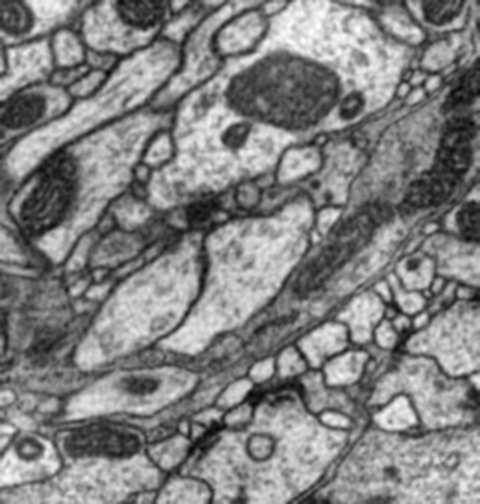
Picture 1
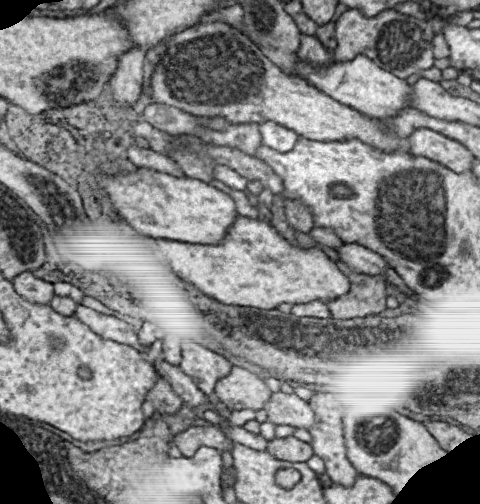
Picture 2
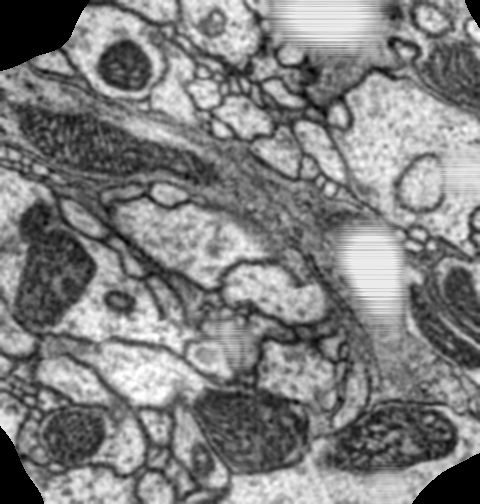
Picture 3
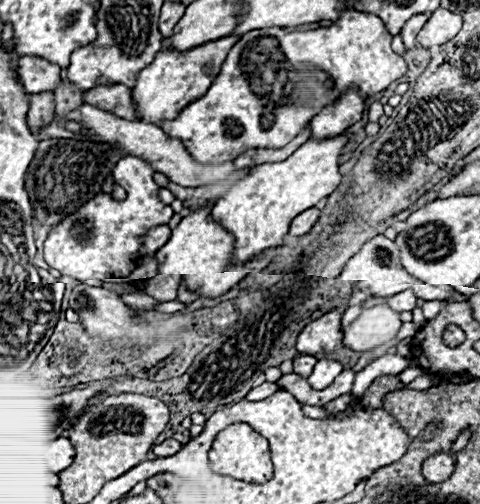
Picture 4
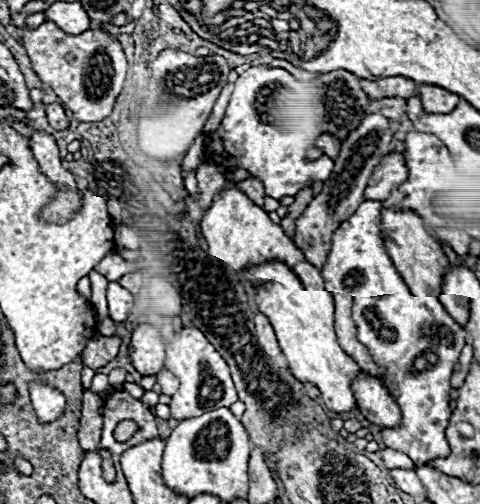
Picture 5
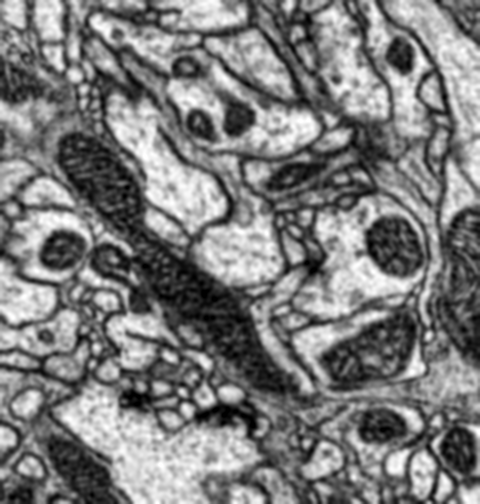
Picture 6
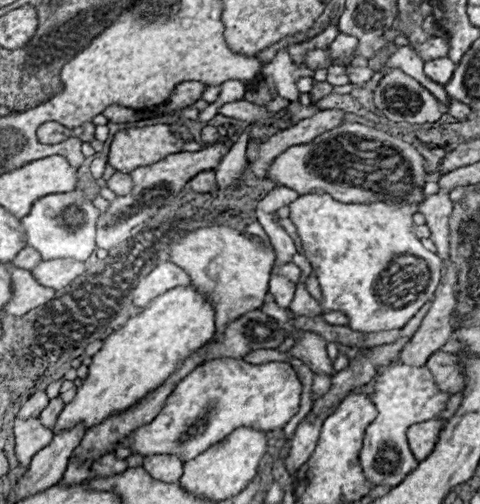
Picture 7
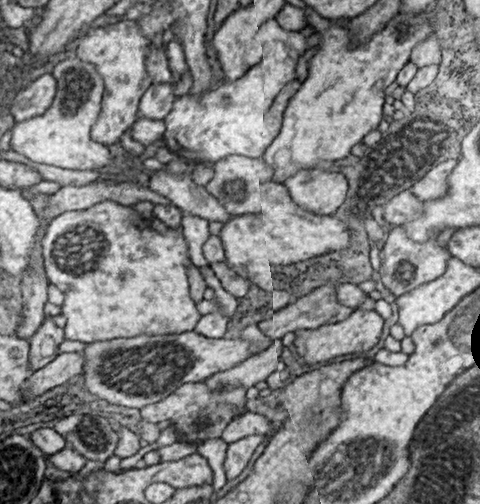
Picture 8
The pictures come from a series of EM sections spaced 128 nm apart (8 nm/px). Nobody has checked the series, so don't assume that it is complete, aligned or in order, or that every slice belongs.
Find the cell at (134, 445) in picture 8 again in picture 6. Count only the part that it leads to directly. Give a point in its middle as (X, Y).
(326, 459)

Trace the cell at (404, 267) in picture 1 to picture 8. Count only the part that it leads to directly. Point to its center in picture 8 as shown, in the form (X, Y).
(351, 295)

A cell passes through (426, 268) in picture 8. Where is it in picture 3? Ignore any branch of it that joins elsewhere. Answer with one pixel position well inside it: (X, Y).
(114, 48)

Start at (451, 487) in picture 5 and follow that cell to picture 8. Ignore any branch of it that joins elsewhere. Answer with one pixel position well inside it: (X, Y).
(429, 53)

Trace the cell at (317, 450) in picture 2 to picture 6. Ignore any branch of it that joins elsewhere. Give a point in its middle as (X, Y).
(117, 266)

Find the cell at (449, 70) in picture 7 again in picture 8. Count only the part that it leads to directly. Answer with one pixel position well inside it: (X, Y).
(67, 461)

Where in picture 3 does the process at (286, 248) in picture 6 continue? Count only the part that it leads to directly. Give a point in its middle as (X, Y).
(261, 326)

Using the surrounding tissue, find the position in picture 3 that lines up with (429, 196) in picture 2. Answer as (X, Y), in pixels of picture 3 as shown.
(36, 291)

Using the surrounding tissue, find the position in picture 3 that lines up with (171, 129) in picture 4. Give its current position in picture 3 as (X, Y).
(162, 351)

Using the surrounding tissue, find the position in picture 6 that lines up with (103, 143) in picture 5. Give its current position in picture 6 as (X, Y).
(311, 406)

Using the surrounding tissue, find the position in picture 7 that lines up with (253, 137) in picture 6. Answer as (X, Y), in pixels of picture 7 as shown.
(245, 378)

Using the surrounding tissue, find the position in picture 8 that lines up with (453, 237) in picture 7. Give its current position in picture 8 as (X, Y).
(31, 301)

